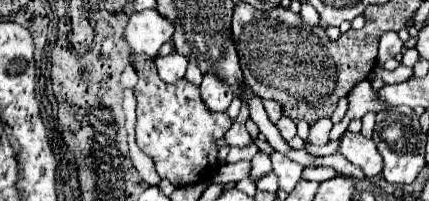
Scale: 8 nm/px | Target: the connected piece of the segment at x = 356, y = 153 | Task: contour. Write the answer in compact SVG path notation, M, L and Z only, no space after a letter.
M344 133L338 149L350 163L358 165L368 179L382 173L382 155L376 149L372 139L366 139L362 133Z

